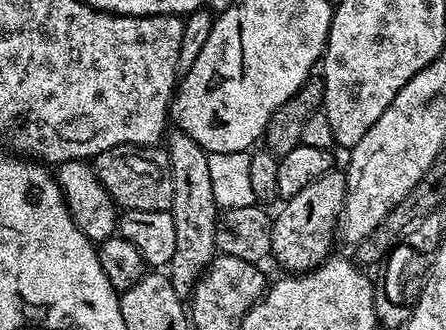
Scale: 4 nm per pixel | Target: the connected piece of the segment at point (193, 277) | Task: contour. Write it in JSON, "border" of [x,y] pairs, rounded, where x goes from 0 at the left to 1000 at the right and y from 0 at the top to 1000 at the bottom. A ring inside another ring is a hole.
{"border":[[[390,388],[377,406],[374,461],[383,482],[383,627],[379,648],[392,664],[392,773],[374,806],[379,855],[408,906],[422,903],[428,870],[442,861],[453,827],[469,812],[480,779],[489,776],[482,700],[491,636],[482,588],[473,570],[473,515],[464,509],[469,467],[428,409]],[[388,403],[388,406],[386,406]]]}

